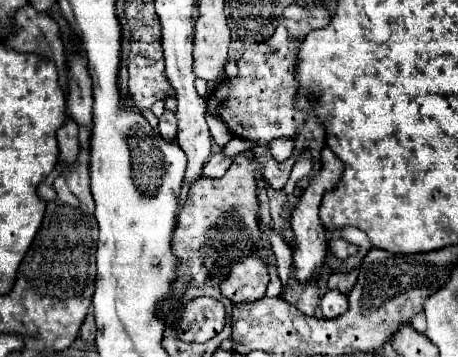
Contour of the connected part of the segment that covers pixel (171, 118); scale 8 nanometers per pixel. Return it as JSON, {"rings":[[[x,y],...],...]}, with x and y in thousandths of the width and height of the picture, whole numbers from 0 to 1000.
{"rings":[[[360,308],[356,325],[347,331],[347,375],[360,392],[382,392],[382,370],[386,370],[386,325],[373,308]]]}

